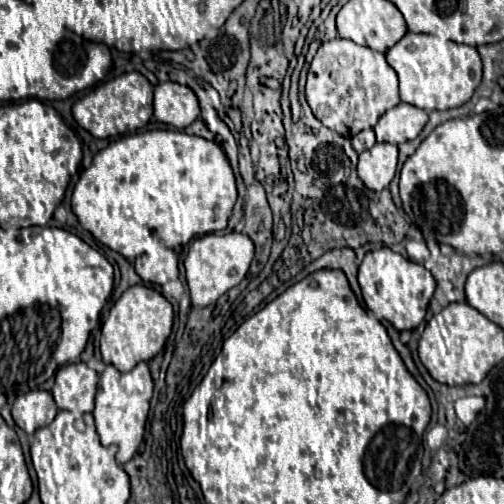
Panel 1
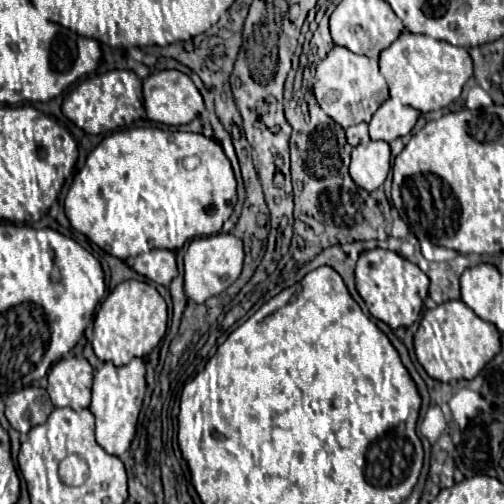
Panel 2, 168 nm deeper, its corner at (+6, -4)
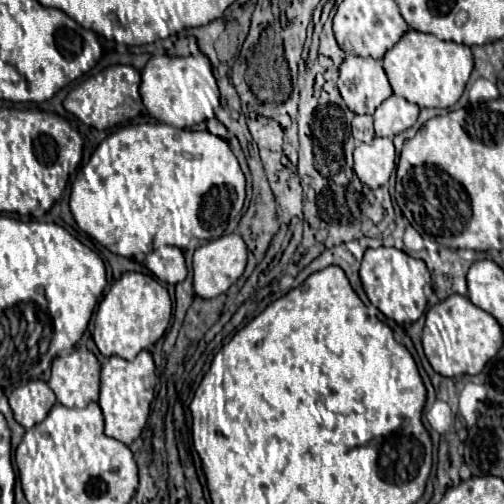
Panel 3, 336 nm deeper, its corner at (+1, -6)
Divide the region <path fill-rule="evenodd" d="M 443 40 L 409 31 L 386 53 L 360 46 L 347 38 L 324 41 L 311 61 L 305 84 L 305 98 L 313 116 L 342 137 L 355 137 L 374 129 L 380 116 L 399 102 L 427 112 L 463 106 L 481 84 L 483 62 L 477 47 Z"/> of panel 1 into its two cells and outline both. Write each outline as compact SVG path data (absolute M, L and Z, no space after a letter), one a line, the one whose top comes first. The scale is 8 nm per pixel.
M409 31L386 51L386 60L398 77L401 102L429 112L461 107L472 98L483 78L483 62L478 49L443 40L434 35Z
M340 37L324 41L317 49L307 73L305 98L313 116L325 128L342 137L355 137L374 129L380 116L401 102L398 77L388 64L385 53Z

